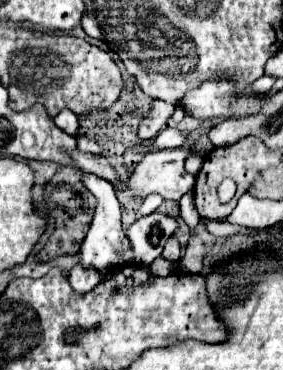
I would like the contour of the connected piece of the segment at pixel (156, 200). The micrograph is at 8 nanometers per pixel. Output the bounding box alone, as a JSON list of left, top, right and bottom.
[136,194,164,218]

